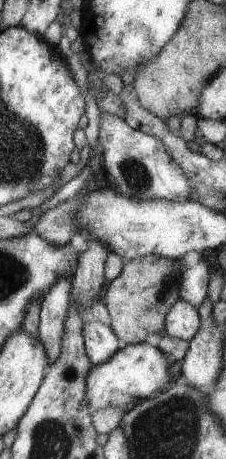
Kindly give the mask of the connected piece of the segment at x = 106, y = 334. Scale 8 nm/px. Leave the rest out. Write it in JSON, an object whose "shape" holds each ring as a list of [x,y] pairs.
{"shape":[[[85,318],[82,331],[85,336],[86,351],[93,366],[107,362],[121,348],[114,329],[98,320]]]}

